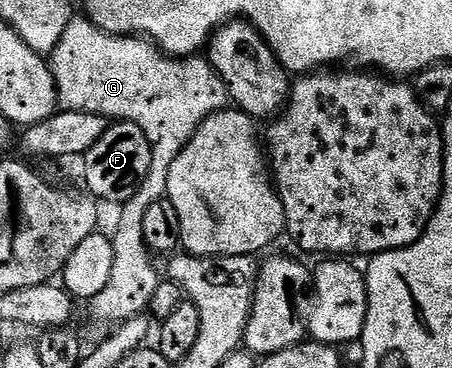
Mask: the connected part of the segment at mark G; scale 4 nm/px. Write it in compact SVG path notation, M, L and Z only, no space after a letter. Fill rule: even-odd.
M86 17L72 18L57 49L49 56L49 66L62 110L93 113L109 121L137 125L145 133L153 153L149 177L145 177L138 193L122 204L115 235L110 236L113 270L109 285L89 303L101 322L118 325L143 315L151 306L161 275L155 272L156 260L145 245L145 228L141 226L145 213L153 201L166 196L169 169L173 169L173 161L177 161L181 149L189 145L206 119L228 106L227 86L206 58L166 55L146 37L110 35Z

